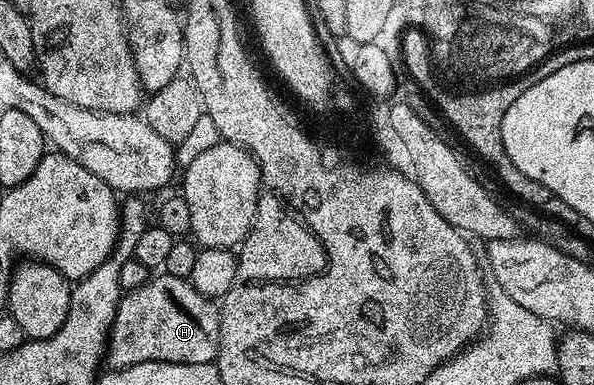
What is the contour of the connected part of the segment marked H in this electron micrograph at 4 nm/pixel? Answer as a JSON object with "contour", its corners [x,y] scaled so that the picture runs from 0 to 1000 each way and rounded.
{"contour":[[[264,712],[249,738],[215,751],[205,766],[194,836],[184,860],[180,935],[192,958],[219,956],[234,940],[308,940],[355,945],[369,899],[367,792],[328,753],[316,727]]]}

